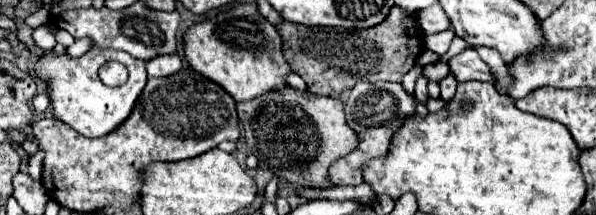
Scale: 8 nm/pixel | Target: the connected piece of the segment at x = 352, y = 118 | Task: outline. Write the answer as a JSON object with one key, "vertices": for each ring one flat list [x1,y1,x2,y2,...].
{"vertices":[[362,81,362,83,356,83,354,89,350,91,344,111,346,111,346,121,358,133,360,143,354,153,350,153,348,157,344,157,344,159,336,161,336,165,332,165,332,169,330,169,332,185,360,185,360,183,364,183,362,167,368,161,384,157,384,153,388,153,388,147,390,147,390,141,392,141,396,129,400,129,404,125,404,119,408,119,416,113,416,99,402,87,402,83,390,83,390,81,366,83,366,81]]}

